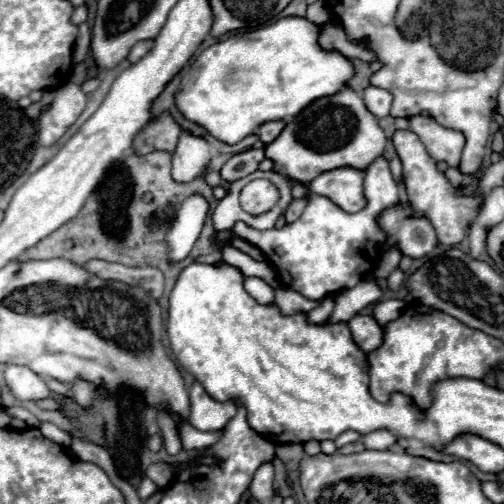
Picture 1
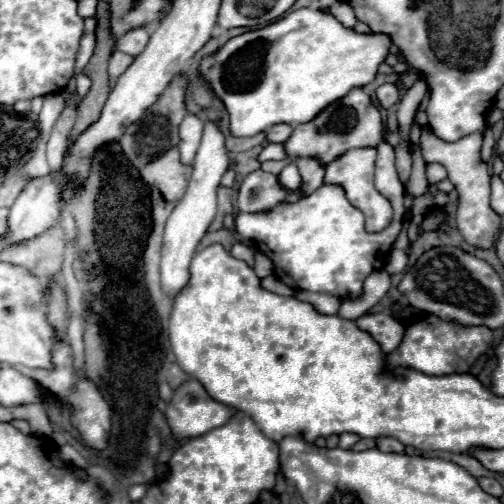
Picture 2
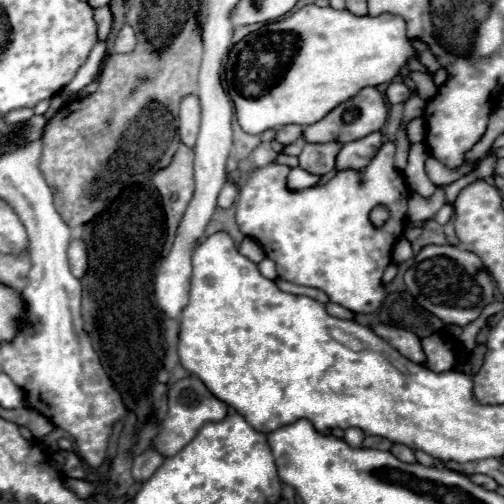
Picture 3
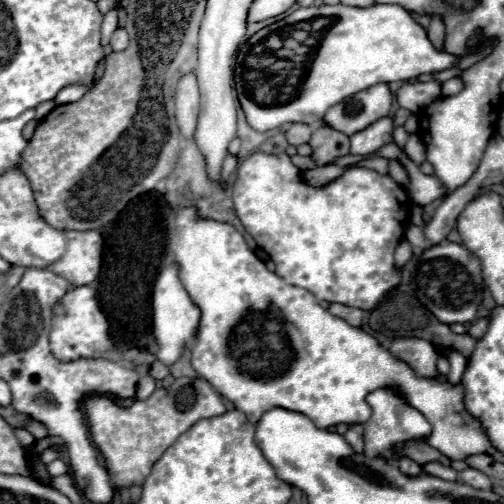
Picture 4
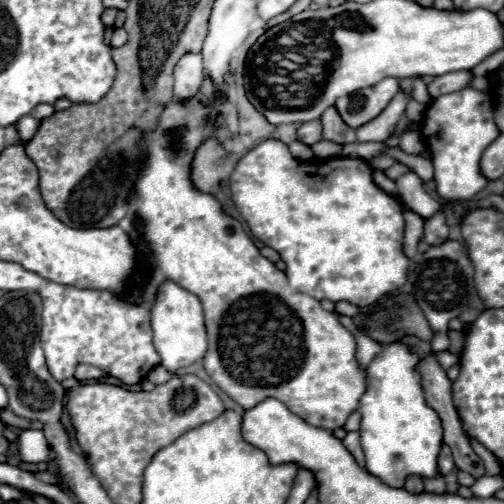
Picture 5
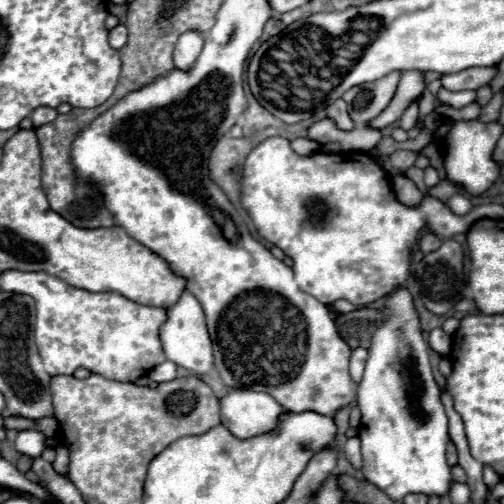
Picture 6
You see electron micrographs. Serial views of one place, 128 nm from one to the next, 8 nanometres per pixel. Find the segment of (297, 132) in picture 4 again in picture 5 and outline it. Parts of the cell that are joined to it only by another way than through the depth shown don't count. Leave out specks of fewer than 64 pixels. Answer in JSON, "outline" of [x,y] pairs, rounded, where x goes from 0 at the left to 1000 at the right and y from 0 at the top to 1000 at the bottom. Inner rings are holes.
{"outline":[[[623,238],[623,242],[607,242],[591,254],[591,278],[603,282],[603,286],[627,286],[639,278],[639,246],[635,238]]]}

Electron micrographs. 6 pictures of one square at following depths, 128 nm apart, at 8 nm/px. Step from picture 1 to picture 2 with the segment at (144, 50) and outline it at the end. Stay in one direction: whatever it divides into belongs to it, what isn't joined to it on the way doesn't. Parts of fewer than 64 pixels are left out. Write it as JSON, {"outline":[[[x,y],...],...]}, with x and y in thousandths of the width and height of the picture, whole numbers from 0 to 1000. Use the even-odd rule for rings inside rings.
{"outline":[[[266,56],[262,63],[250,63],[246,71],[238,71],[238,79],[230,79],[230,99],[250,103],[258,111],[274,111],[290,87],[294,87],[290,56]]]}

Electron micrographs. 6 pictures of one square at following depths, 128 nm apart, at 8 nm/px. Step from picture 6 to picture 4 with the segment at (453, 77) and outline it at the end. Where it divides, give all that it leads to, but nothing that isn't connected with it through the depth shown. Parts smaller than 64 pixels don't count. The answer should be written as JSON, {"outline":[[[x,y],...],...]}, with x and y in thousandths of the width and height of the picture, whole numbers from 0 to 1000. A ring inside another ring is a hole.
{"outline":[[[869,159],[853,163],[829,163],[829,167],[806,167],[790,179],[786,194],[790,206],[817,226],[833,226],[849,206],[869,198],[877,187],[877,167]]]}

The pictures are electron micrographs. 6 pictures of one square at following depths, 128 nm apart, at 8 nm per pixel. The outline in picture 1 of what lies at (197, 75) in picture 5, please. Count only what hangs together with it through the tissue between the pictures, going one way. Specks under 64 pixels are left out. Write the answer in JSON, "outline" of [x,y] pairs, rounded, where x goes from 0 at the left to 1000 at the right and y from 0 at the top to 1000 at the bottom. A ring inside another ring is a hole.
{"outline":[[[365,258],[353,274],[353,290],[341,310],[345,310],[341,313],[341,353],[349,361],[377,361],[413,333],[413,321],[417,321],[413,282]]]}

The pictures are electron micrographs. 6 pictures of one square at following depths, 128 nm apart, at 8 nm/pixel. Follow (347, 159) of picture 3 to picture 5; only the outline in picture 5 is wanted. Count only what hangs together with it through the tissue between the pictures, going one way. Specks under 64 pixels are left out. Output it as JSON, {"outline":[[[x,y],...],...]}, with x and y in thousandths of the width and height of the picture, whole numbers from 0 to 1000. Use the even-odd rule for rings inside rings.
{"outline":[[[794,179],[778,194],[778,202],[742,238],[734,238],[730,246],[722,246],[706,258],[710,282],[738,282],[738,278],[742,282],[762,282],[770,270],[778,270],[782,258],[786,258],[786,246],[794,242],[798,226],[806,218],[810,198],[813,198],[813,190]]]}

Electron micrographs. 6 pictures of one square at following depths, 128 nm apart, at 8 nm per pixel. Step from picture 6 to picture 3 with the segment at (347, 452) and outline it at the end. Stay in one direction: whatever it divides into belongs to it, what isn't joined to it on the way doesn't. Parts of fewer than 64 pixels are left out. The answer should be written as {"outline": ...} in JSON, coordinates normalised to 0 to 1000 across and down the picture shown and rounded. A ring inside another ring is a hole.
{"outline":[[[690,849],[687,861],[683,861],[683,873],[694,881],[694,885],[718,885],[718,873],[722,873],[722,857],[714,849]]]}

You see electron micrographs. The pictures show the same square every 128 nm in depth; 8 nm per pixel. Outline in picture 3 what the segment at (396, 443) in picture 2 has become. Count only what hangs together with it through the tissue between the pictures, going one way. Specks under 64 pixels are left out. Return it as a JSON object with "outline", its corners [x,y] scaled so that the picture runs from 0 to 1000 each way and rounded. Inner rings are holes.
{"outline":[[[782,881],[774,897],[778,897],[794,917],[806,917],[806,921],[821,921],[821,917],[825,917],[821,897],[817,897],[810,885],[802,885],[802,881]]]}

